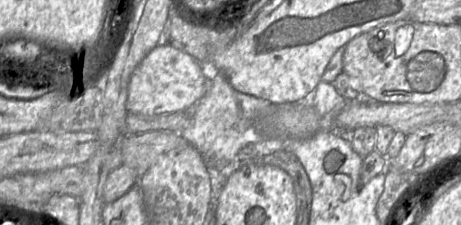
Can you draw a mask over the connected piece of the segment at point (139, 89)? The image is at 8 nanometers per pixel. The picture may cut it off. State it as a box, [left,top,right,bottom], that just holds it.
[126,44,208,115]

